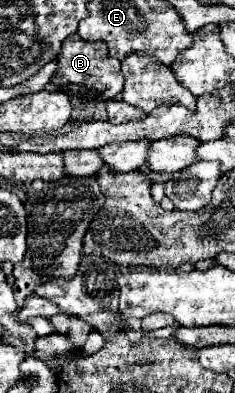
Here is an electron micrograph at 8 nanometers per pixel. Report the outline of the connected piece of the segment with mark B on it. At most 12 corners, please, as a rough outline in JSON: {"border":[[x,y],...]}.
{"border":[[75,32],[63,40],[51,84],[83,86],[81,100],[113,100],[123,90],[107,44]]}

